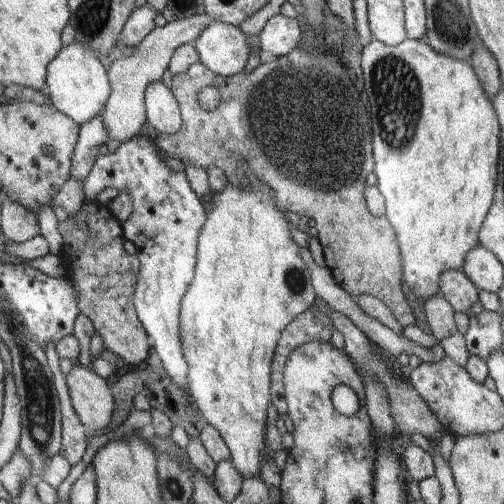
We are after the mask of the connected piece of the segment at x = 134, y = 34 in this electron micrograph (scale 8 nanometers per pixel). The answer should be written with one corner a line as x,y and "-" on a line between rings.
150,4
134,9
123,26
123,31
117,42
130,46
141,43
149,32
156,27
154,18
159,12

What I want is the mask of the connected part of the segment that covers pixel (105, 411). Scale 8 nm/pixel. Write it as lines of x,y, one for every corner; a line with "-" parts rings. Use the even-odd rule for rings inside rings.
80,363
75,364
65,377
74,410
86,429
94,431
106,428
115,409
107,381
91,367

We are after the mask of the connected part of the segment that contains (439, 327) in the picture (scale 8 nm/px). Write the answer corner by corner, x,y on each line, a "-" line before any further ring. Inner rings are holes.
441,294
424,301
424,312
426,312
427,323
438,343
457,331
454,322
456,311

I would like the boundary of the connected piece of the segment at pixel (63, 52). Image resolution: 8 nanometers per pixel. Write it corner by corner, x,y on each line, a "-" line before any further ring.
76,41
62,47
58,56
48,64
45,86
50,94
50,104
79,126
103,112
111,93
107,71
97,54

